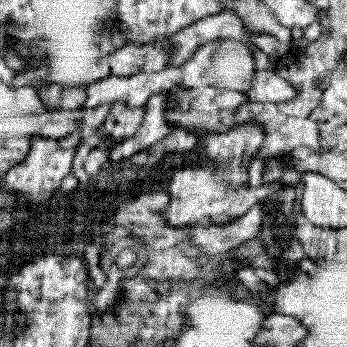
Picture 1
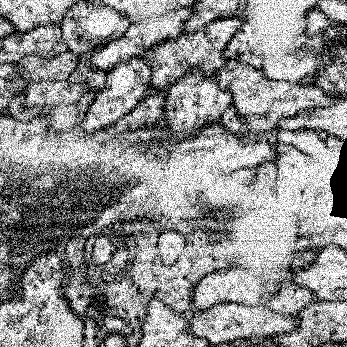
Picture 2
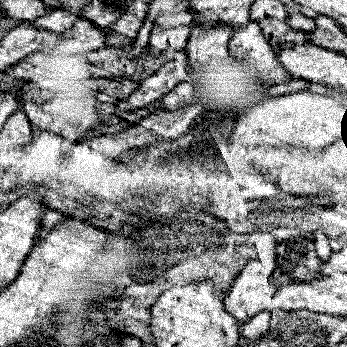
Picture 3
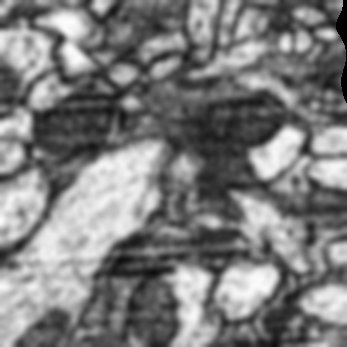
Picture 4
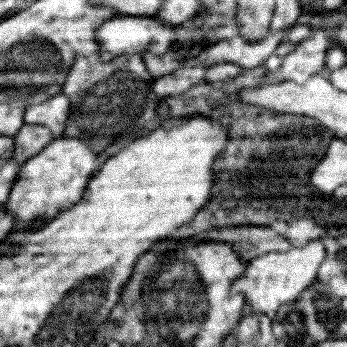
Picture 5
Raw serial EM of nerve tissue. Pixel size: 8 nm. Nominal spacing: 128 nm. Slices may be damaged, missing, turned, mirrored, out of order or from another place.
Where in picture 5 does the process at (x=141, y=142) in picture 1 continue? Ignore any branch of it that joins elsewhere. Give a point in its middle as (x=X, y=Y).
(x=247, y=55)

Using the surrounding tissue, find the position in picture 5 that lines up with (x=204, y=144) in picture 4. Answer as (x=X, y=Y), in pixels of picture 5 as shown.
(x=250, y=163)

